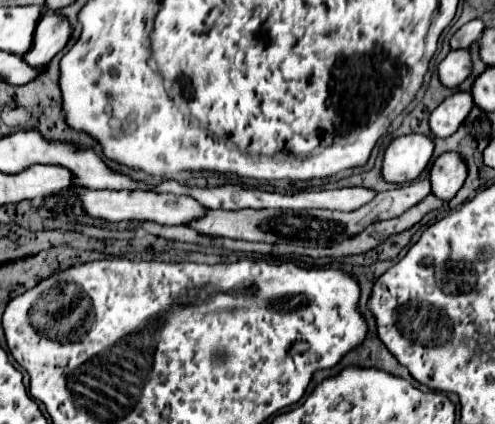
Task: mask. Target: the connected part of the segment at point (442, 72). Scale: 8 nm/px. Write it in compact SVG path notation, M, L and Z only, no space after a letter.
M453 49L439 65L439 79L447 87L457 87L469 77L473 69L469 49Z

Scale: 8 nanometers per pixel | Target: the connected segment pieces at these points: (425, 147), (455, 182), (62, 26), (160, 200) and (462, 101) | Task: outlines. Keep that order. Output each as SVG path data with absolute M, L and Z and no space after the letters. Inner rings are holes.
M409 133L391 141L383 157L383 177L391 183L417 179L433 157L433 139L421 133Z
M457 151L443 153L431 165L429 179L431 179L433 193L439 199L449 201L463 187L467 179L467 163Z
M61 13L43 15L35 27L35 39L31 51L23 55L23 61L29 67L47 67L49 61L67 45L71 37L69 19Z
M75 189L81 193L83 209L91 217L101 217L107 221L123 221L123 219L149 219L159 225L189 225L195 219L203 219L209 207L203 207L197 199L189 199L189 195L173 195L173 193L155 193L155 191L111 191L111 189Z
M455 91L449 95L429 117L429 125L433 135L451 135L459 129L463 119L469 115L473 107L471 91Z

